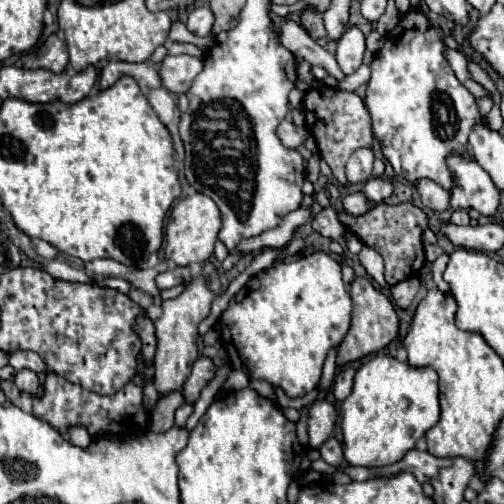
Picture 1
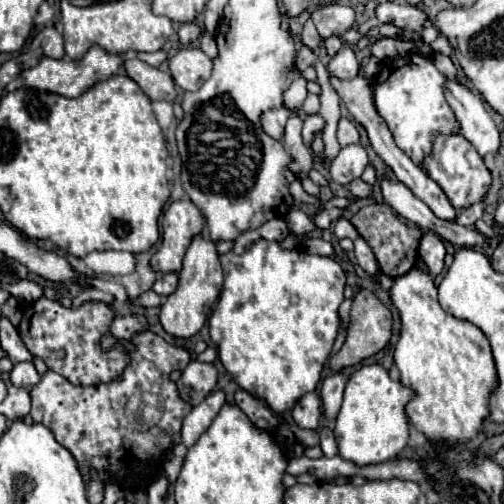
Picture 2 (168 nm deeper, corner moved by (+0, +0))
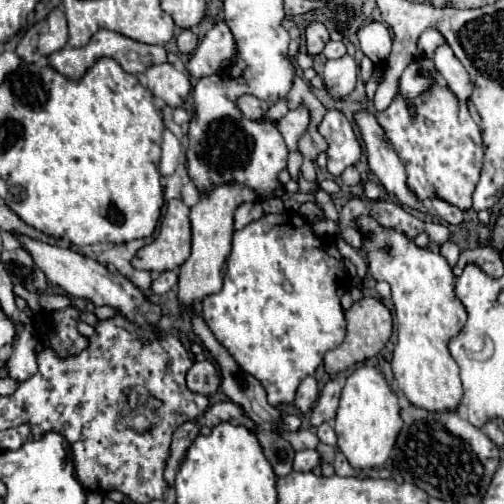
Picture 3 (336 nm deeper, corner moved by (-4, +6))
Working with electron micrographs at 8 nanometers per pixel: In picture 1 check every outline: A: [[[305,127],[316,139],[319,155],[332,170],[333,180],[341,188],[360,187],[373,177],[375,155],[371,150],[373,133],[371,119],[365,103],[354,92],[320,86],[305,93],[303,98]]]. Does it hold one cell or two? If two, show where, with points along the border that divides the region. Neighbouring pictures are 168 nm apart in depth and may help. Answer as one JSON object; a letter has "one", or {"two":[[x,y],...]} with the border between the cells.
{"A":{"two":[[370,148],[365,146],[358,147],[345,161],[344,174],[345,180],[349,185]]}}

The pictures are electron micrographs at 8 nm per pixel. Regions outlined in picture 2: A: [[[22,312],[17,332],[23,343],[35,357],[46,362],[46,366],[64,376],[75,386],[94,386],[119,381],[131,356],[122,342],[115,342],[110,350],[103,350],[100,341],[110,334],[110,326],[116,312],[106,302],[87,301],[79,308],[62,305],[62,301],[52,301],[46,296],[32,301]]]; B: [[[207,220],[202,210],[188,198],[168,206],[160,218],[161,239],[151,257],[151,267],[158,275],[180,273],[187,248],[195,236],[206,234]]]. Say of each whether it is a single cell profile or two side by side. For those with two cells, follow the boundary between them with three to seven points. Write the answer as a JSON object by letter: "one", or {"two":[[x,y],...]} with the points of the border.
{"A":"one","B":"one"}

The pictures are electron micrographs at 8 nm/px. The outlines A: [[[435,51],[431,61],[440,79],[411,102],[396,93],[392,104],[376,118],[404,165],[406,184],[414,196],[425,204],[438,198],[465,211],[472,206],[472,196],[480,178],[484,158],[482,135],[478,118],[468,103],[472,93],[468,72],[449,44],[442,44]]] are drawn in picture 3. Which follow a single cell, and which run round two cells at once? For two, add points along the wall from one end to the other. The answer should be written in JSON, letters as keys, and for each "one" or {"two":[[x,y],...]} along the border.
{"A":{"two":[[441,79],[453,93],[467,102]]}}

